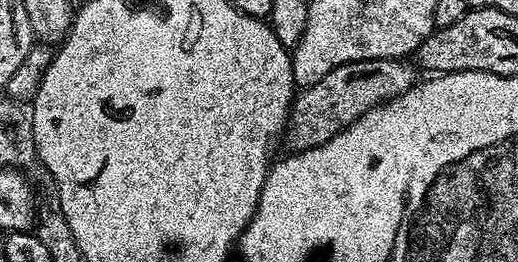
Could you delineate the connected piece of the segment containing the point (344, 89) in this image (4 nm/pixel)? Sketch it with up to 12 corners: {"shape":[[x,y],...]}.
{"shape":[[373,58],[329,70],[291,103],[288,149],[320,148],[408,92],[416,65]]}

